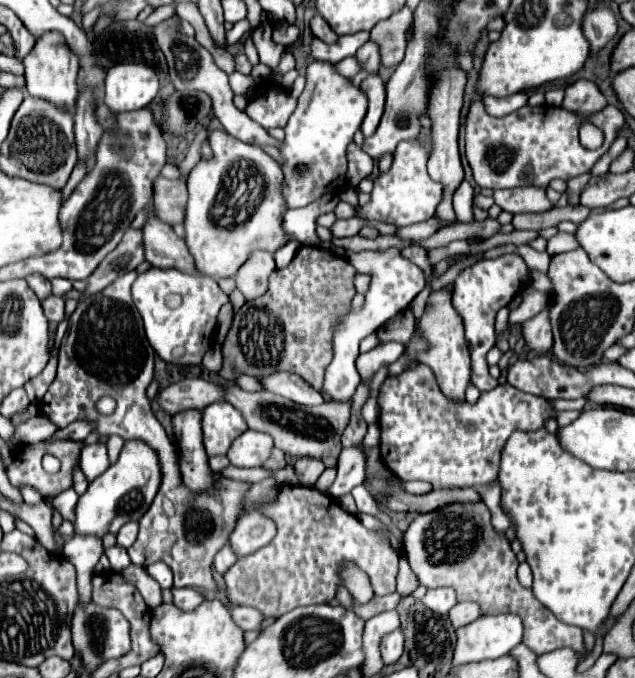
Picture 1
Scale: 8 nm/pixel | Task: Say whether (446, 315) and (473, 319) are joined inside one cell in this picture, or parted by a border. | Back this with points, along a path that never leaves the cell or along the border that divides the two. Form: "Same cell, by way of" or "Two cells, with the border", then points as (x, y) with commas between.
Two cells, with the border (452, 286), (454, 293), (451, 297), (451, 303), (454, 310), (463, 320), (465, 337), (472, 359), (471, 382)

